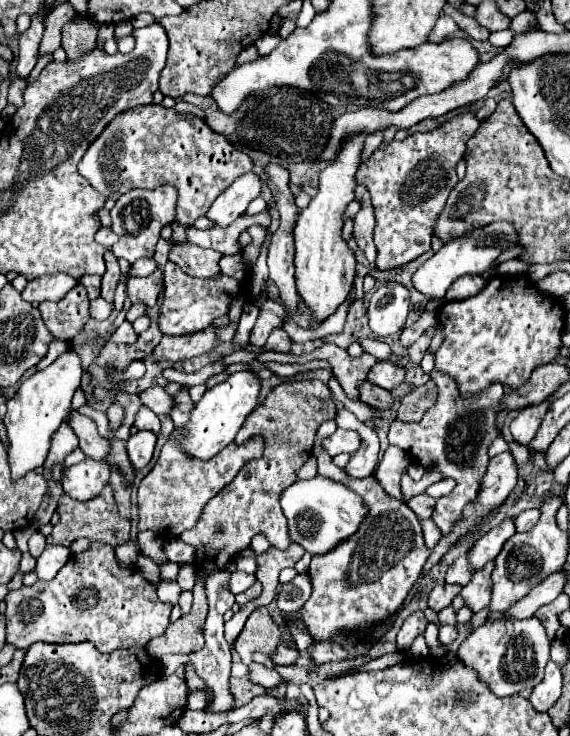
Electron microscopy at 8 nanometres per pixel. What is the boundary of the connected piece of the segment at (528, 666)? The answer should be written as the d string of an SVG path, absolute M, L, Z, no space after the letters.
M538 618L494 620L478 626L458 650L458 658L472 666L496 696L512 696L524 688L534 688L550 660L550 642Z

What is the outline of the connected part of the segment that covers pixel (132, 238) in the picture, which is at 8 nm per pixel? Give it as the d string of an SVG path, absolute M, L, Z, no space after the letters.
M160 186L154 190L130 190L116 200L116 206L110 210L112 230L120 236L120 242L112 246L118 258L136 262L138 258L152 258L156 242L160 240L160 230L176 222L176 188Z

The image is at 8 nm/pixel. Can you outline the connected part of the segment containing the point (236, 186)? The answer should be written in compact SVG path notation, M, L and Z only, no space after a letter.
M248 172L240 176L228 190L224 190L224 194L216 198L216 202L212 202L206 218L214 222L214 226L228 226L240 214L244 214L248 202L260 194L260 188L262 179L259 175Z

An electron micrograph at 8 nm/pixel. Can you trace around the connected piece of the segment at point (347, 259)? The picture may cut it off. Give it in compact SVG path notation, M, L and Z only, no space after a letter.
M354 136L344 142L344 148L338 152L336 160L330 162L324 172L320 174L320 188L318 194L312 198L306 210L302 210L296 230L294 230L294 242L296 242L296 254L294 254L294 266L296 266L296 290L302 298L302 302L308 308L308 314L316 322L324 322L328 316L336 312L336 308L346 300L350 286L354 282L354 268L356 258L350 252L348 244L342 240L342 212L344 208L354 200L354 188L356 180L354 174L360 166L360 152L366 136Z

